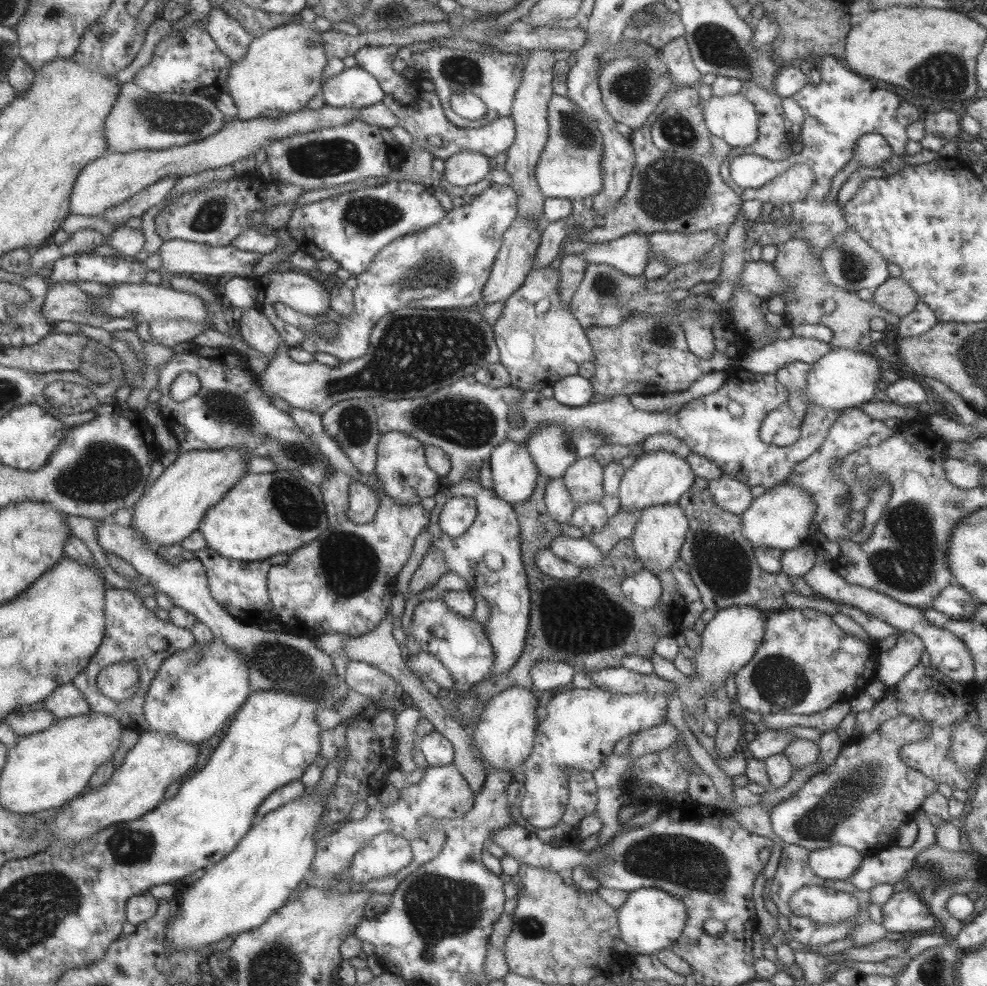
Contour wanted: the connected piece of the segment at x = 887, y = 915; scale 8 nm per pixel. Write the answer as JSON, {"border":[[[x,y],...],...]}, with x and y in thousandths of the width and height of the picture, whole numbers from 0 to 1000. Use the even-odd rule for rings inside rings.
{"border":[[[914,900],[893,920],[896,927],[893,937],[901,945],[934,945],[949,937],[941,919],[928,906]]]}

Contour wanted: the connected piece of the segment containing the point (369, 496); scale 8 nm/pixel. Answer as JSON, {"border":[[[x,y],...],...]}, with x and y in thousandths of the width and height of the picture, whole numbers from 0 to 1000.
{"border":[[[359,489],[353,496],[354,514],[351,523],[361,531],[371,531],[379,527],[385,508],[383,499],[377,497],[373,491]]]}

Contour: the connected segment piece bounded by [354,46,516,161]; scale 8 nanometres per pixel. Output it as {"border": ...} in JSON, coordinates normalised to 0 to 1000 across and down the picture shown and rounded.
{"border":[[[367,47],[359,58],[361,65],[378,75],[389,92],[387,103],[401,119],[403,127],[410,130],[417,137],[417,150],[430,151],[437,154],[440,160],[450,163],[460,156],[475,152],[488,154],[488,156],[501,160],[509,154],[513,154],[522,142],[522,122],[518,118],[508,119],[490,128],[458,126],[451,118],[445,97],[441,92],[430,92],[425,85],[413,85],[407,74],[399,71],[397,63],[402,58],[402,47]]]}

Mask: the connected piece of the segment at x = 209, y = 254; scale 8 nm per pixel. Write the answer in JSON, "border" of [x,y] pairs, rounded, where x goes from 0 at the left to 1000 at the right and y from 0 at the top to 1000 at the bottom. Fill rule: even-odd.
{"border":[[[172,242],[166,244],[159,256],[164,262],[163,278],[176,277],[177,279],[208,278],[211,280],[225,280],[225,278],[237,278],[237,280],[257,282],[257,270],[263,264],[263,256],[251,256],[237,248],[211,249],[191,243]]]}

